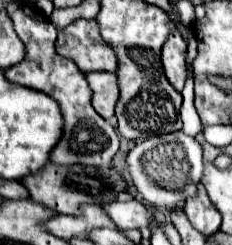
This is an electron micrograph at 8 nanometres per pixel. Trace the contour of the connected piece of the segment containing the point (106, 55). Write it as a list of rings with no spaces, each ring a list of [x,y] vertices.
[[[77,19],[69,27],[61,29],[55,51],[65,59],[73,59],[83,73],[117,69],[115,53],[107,43],[101,41],[95,19]]]

